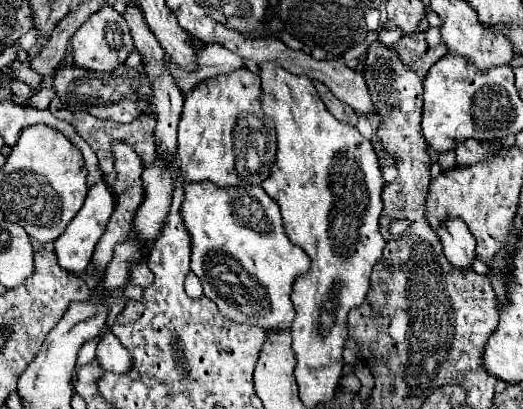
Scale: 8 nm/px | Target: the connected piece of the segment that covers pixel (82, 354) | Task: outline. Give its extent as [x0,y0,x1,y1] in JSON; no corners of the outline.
[72,336,98,384]

